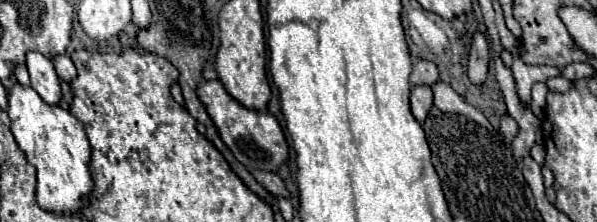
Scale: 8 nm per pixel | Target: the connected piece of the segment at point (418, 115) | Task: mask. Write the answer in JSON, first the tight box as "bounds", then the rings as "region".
{"bounds":[411,85,433,123],"region":[[[415,85],[411,89],[411,111],[419,123],[424,123],[431,105],[433,105],[431,87],[429,85]]]}

